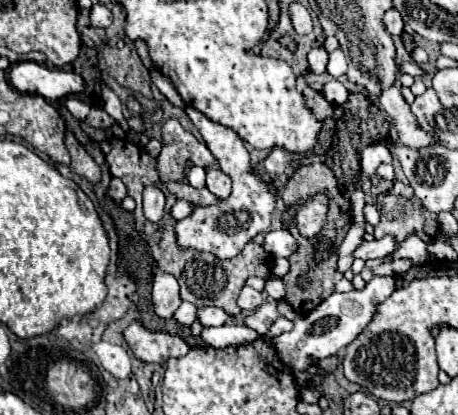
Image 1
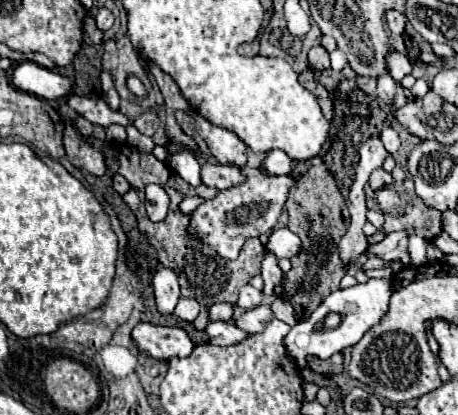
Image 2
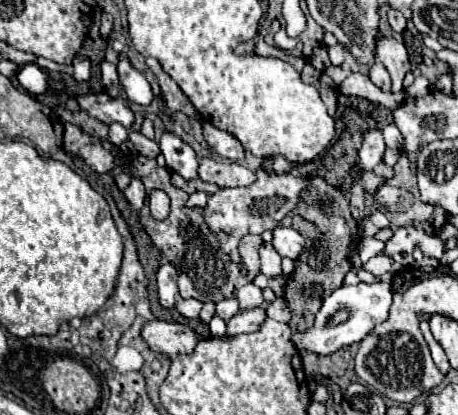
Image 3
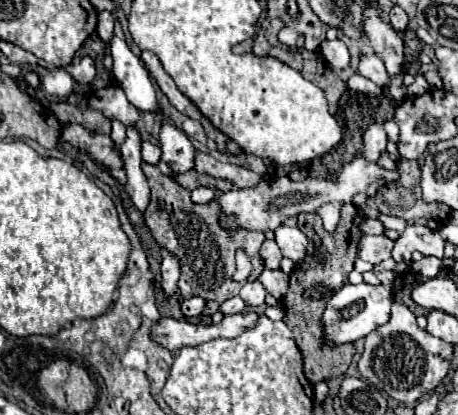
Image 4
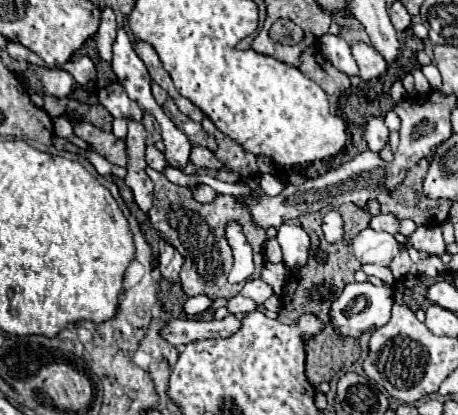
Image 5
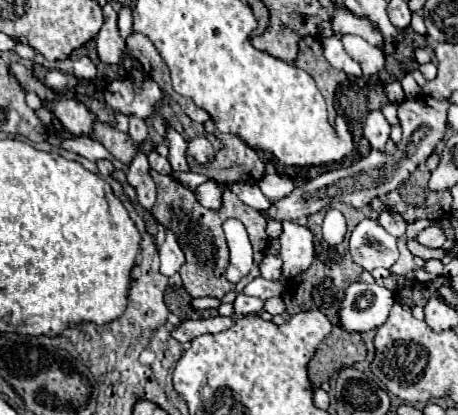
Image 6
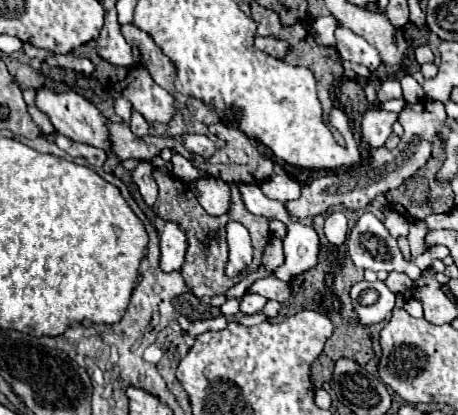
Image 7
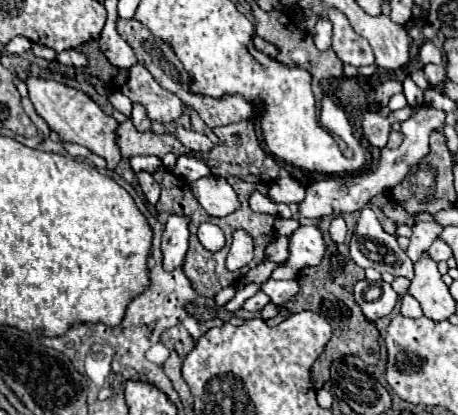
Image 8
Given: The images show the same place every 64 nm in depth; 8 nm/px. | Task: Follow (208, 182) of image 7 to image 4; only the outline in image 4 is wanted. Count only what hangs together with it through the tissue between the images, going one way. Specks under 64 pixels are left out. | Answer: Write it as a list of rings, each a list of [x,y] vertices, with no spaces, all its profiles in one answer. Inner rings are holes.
[[[196,188],[196,190],[192,190],[192,202],[194,202],[194,204],[206,204],[206,202],[210,202],[214,196],[216,196],[216,192],[210,190],[210,188]]]

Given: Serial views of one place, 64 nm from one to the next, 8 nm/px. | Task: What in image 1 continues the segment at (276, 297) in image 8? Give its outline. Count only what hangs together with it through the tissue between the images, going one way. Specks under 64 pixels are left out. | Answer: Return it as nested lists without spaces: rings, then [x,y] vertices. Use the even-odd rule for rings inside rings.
[[[244,286],[240,296],[238,296],[238,306],[244,310],[244,312],[252,312],[256,310],[258,306],[262,304],[262,294],[250,286]]]

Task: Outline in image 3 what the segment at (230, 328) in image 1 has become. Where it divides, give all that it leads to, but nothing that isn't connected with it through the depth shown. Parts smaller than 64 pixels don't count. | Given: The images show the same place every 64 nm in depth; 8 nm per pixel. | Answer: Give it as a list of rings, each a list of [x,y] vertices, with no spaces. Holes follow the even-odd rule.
[[[214,316],[214,318],[210,320],[208,328],[210,328],[212,338],[226,338],[226,336],[228,336],[228,334],[226,334],[226,322],[224,322],[224,320],[220,320],[218,316]]]

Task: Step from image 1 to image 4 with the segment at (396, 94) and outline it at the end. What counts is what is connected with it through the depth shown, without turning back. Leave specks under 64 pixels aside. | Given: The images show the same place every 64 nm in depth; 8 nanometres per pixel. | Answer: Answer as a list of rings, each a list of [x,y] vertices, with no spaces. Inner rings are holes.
[[[372,54],[372,56],[362,56],[360,58],[360,70],[358,70],[362,76],[370,78],[374,84],[378,86],[388,86],[388,72],[384,68],[384,62]]]

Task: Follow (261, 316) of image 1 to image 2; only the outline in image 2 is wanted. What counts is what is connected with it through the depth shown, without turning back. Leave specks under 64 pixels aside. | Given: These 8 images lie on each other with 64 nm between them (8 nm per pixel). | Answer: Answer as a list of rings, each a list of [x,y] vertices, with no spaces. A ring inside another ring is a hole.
[[[262,304],[258,308],[252,308],[248,312],[244,312],[238,320],[236,320],[236,326],[250,332],[250,334],[256,334],[256,332],[262,332],[266,328],[266,324],[274,318],[270,306]]]

